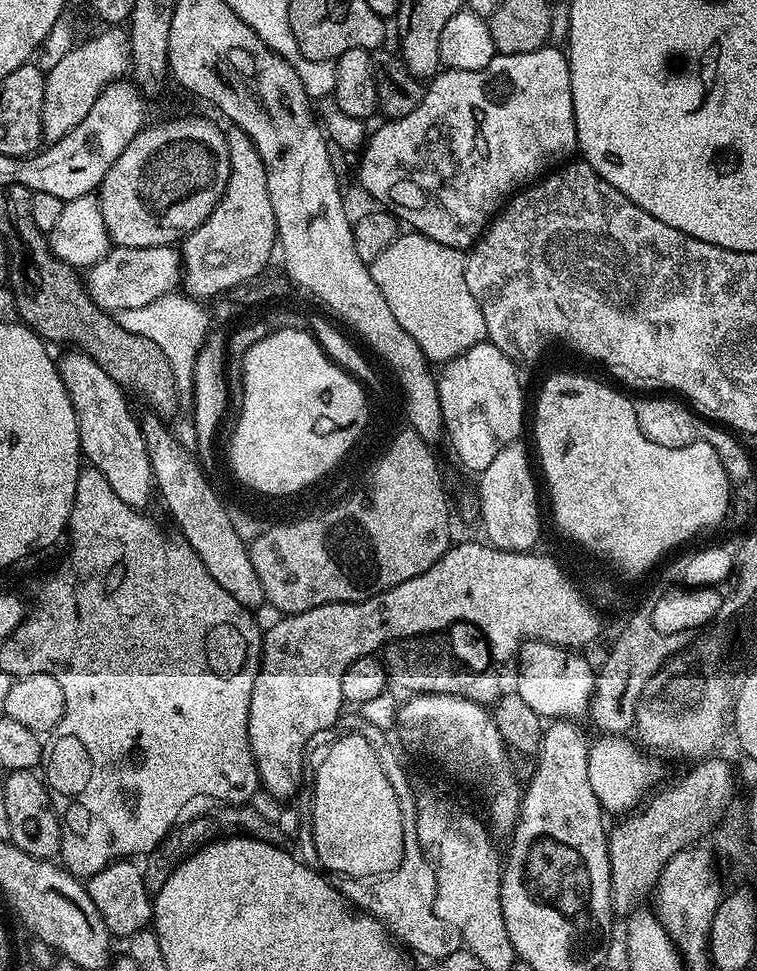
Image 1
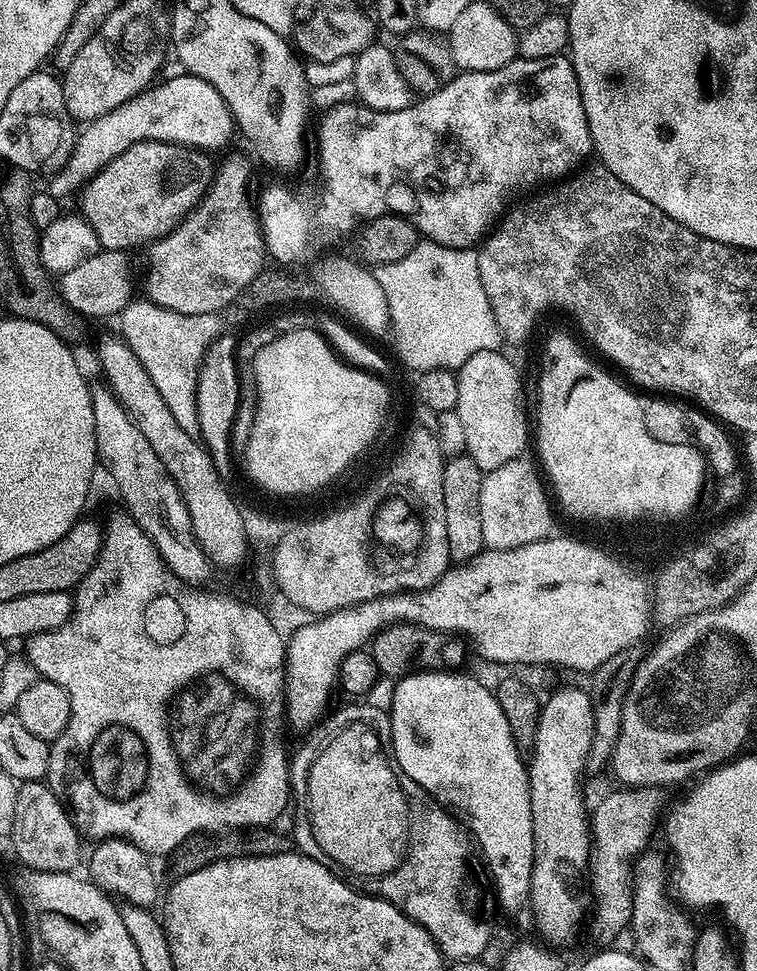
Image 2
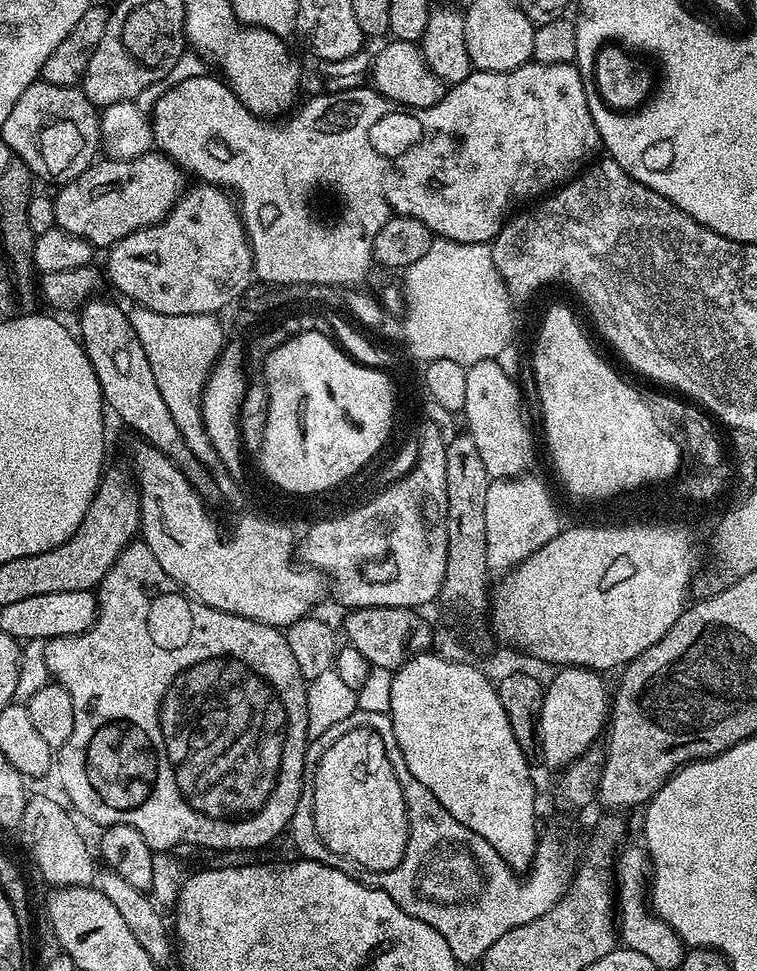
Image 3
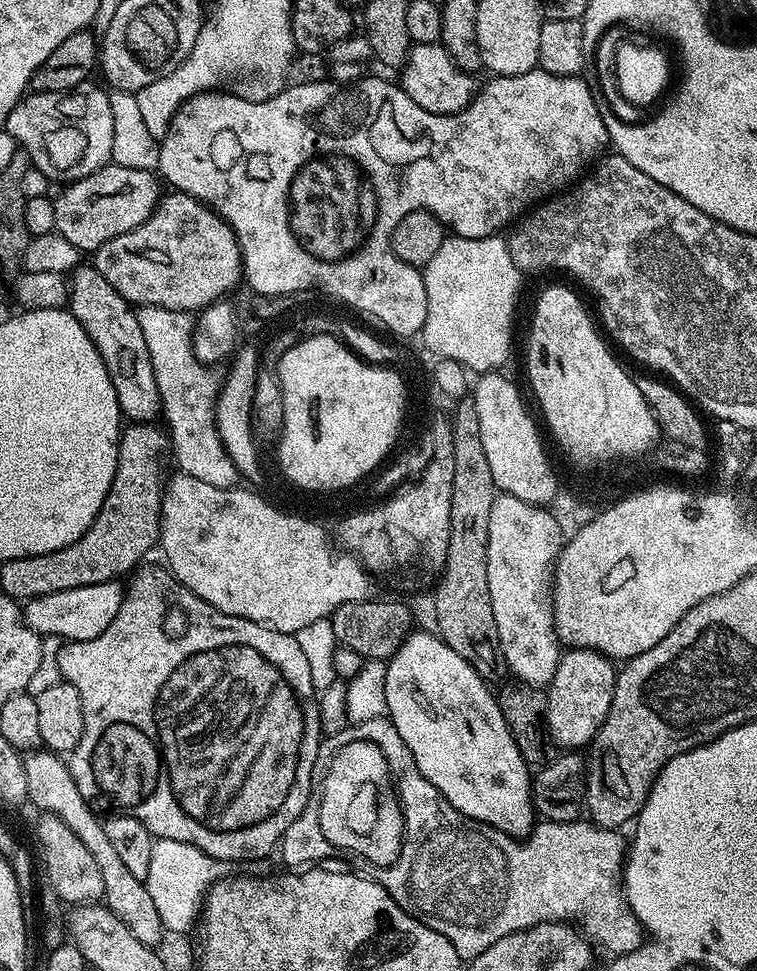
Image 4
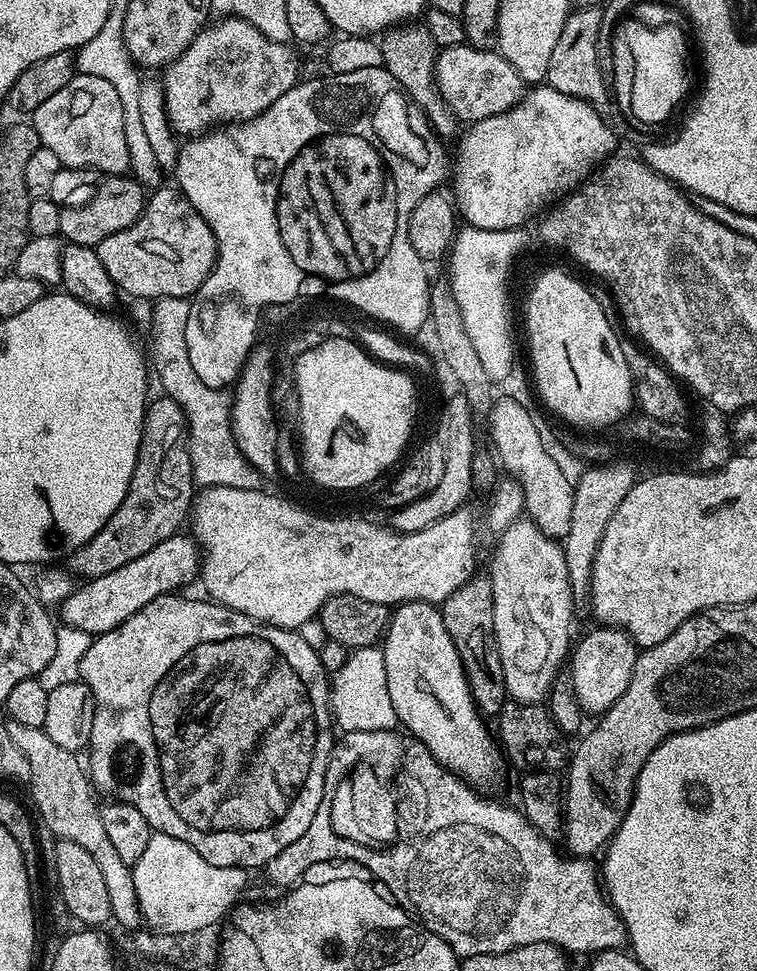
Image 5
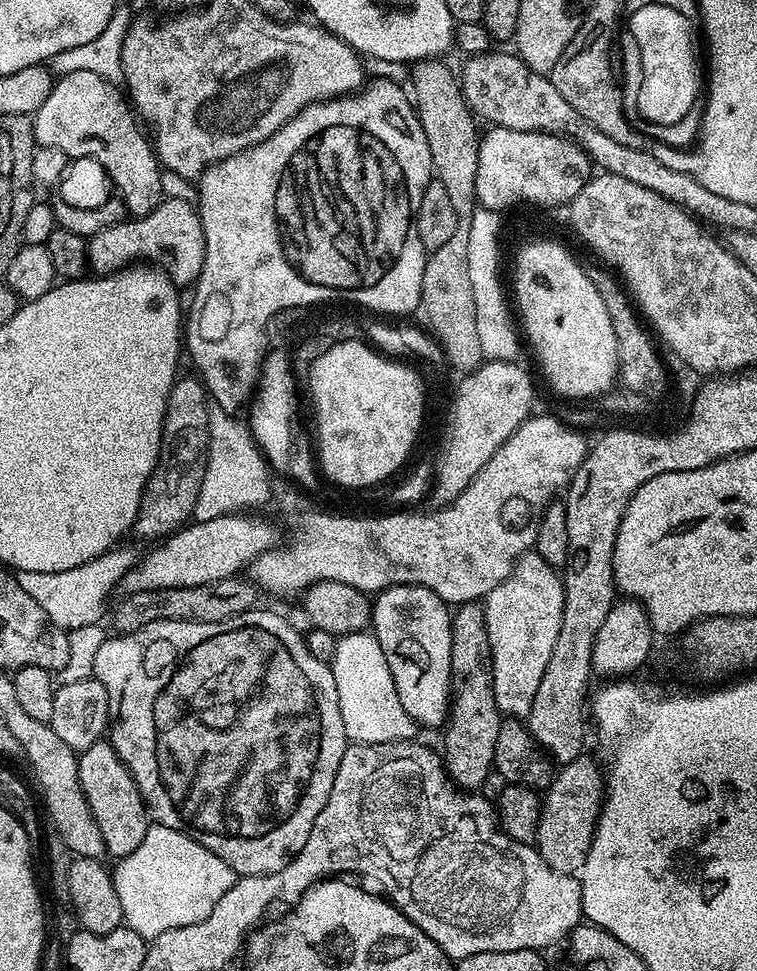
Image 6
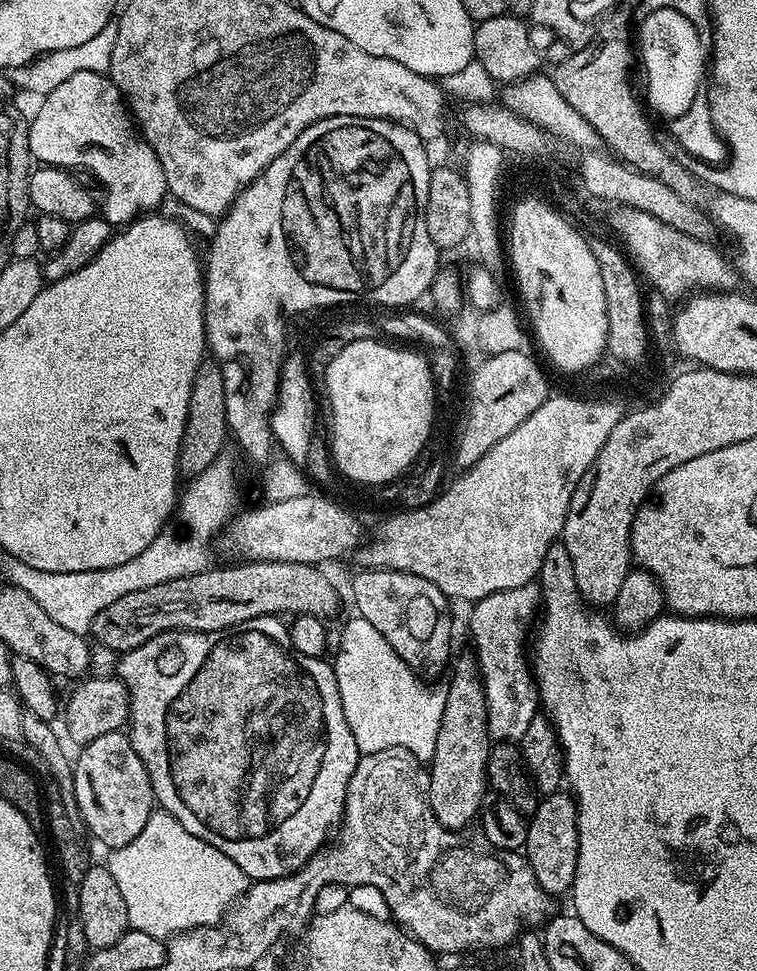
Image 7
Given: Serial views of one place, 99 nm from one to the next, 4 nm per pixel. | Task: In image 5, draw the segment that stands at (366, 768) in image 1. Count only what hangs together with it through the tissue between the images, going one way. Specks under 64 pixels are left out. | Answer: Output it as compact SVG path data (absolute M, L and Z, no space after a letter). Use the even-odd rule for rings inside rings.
M356 770L341 779L339 786L330 792L334 830L342 838L373 850L383 849L393 843L397 832L396 811L391 799L384 797L384 788L386 792L385 781L372 770Z

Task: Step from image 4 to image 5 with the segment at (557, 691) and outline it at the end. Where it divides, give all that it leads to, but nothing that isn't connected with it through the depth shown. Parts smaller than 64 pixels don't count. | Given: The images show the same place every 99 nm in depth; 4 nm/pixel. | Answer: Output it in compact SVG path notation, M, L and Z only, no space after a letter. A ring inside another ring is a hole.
M596 626L593 632L586 633L579 640L580 637L575 641L570 652L570 659L566 664L566 672L568 668L569 676L567 679L571 683L572 693L576 695L577 704L584 709L585 713L603 714L608 711L610 706L614 706L614 702L618 702L618 698L622 698L622 694L626 694L626 686L630 684L630 674L634 674L638 649L627 632L611 626Z

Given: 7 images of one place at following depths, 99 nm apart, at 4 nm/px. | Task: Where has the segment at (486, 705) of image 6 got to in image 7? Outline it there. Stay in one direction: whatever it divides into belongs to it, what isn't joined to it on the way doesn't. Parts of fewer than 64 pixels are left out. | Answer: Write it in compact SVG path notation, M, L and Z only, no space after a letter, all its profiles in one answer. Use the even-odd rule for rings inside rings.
M475 655L460 656L451 661L452 677L446 680L446 710L442 710L442 726L438 726L438 742L434 742L434 754L428 770L428 801L434 818L444 828L464 830L477 819L480 803L488 787L488 711L484 683L480 678L480 668L476 665Z

